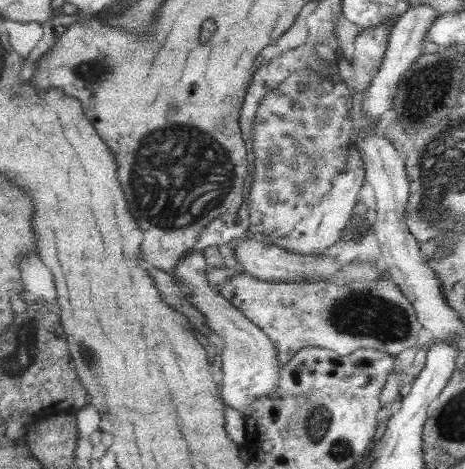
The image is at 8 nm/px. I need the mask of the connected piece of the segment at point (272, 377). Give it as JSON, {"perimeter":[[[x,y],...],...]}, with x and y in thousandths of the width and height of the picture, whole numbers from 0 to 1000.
{"perimeter":[[[389,554],[374,578],[394,597],[406,642],[441,670],[447,695],[475,721],[480,738],[473,742],[475,849],[490,868],[525,887],[546,864],[546,853],[563,844],[572,849],[572,844],[589,842],[598,832],[598,793],[604,791],[604,772],[598,772],[596,744],[563,701],[555,699],[544,684],[533,682],[505,652],[499,652],[499,646],[473,627],[469,614],[447,606],[443,582],[413,567],[409,554]]]}

